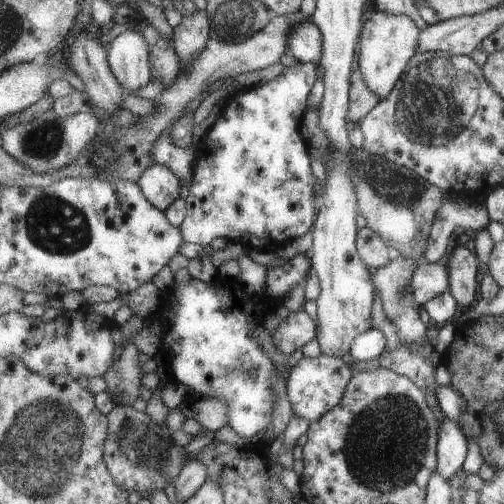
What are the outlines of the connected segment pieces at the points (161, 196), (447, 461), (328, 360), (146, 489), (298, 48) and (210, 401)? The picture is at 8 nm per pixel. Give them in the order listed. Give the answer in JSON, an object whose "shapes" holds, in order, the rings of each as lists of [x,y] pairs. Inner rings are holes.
{"shapes":[[[[152,164],[142,172],[137,184],[149,202],[161,211],[167,210],[177,200],[181,182],[167,166]]],[[[444,416],[438,426],[438,474],[446,480],[463,470],[467,454],[467,440],[456,420]]],[[[322,353],[318,358],[303,357],[300,362],[292,365],[289,373],[285,389],[293,415],[308,421],[310,425],[341,403],[342,396],[345,395],[349,385],[348,380],[352,378],[350,368],[342,362],[341,358]]],[[[132,405],[114,406],[106,416],[109,420],[109,438],[105,442],[105,464],[118,486],[128,492],[138,492],[141,498],[150,499],[154,490],[163,490],[168,482],[180,476],[182,468],[194,460],[195,452],[178,447],[172,442],[173,430],[166,423],[158,424],[146,412],[138,412]]],[[[306,19],[304,22],[292,26],[292,30],[288,34],[286,53],[289,53],[300,63],[318,64],[321,61],[323,44],[320,30],[310,19]]],[[[188,397],[179,407],[186,419],[196,419],[204,429],[209,431],[218,431],[228,422],[224,404],[214,398]]]]}

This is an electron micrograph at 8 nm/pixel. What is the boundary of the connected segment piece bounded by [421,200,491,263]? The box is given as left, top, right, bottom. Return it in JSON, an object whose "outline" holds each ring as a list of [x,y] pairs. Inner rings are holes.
{"outline":[[[464,200],[458,204],[445,202],[436,212],[426,242],[426,254],[421,262],[439,261],[446,254],[450,236],[455,231],[484,230],[490,222],[487,208],[481,206],[479,201]]]}

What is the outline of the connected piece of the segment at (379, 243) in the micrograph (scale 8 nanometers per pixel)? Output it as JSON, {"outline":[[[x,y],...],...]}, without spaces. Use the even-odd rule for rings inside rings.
{"outline":[[[368,227],[357,230],[357,248],[360,250],[362,261],[374,269],[386,266],[391,262],[394,253],[382,238]]]}

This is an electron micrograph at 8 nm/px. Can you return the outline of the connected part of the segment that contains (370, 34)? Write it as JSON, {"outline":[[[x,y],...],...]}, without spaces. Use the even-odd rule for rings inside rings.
{"outline":[[[376,11],[364,24],[356,68],[362,72],[364,82],[378,98],[386,98],[394,89],[394,84],[404,75],[409,61],[417,55],[418,38],[421,31],[410,16],[406,14],[388,14]]]}

